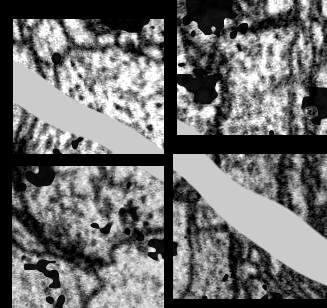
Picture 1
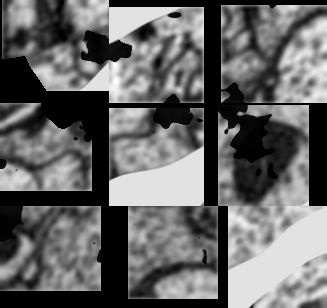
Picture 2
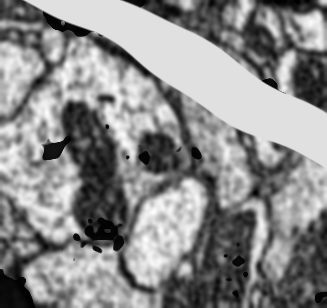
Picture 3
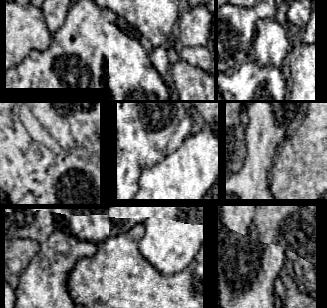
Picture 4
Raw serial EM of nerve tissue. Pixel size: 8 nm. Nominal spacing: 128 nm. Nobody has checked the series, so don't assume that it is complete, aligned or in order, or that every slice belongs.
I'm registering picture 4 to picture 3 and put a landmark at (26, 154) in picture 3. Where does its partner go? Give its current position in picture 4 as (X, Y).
(11, 124)

